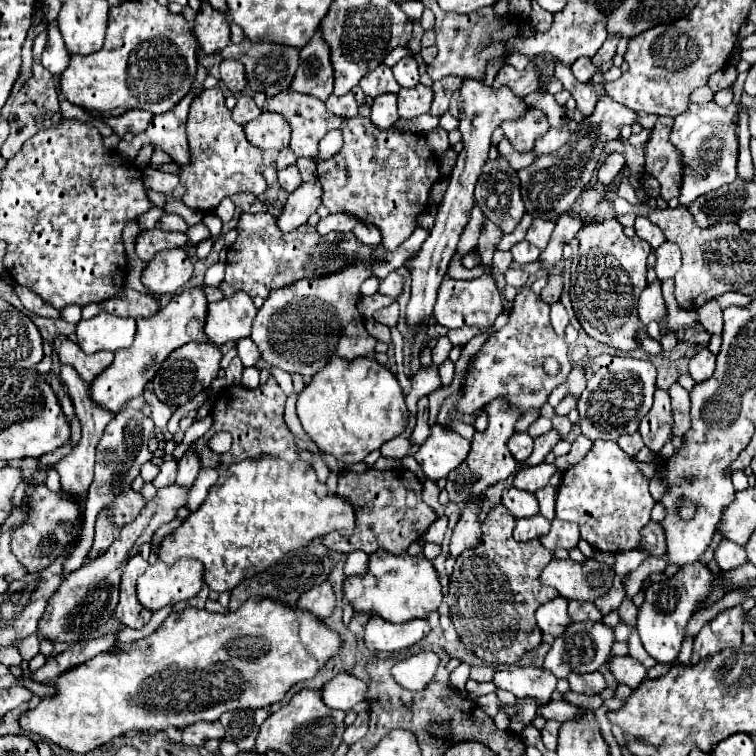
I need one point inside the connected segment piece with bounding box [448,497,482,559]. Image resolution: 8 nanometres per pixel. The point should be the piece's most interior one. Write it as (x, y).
(467, 533)

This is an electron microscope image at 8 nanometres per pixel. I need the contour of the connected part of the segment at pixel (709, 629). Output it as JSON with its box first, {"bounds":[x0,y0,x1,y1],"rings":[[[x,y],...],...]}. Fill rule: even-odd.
{"bounds":[690,607,744,665],"rings":[[[730,607],[722,611],[716,619],[706,623],[694,639],[694,655],[690,659],[690,665],[726,647],[740,647],[742,645],[742,623],[744,623],[742,607]]]}

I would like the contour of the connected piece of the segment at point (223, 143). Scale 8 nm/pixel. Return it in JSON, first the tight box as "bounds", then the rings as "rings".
{"bounds":[180,87,268,211],"rings":[[[220,87],[204,89],[202,95],[192,103],[188,115],[188,143],[192,165],[180,169],[180,183],[186,185],[186,195],[182,203],[194,211],[214,211],[224,197],[236,193],[260,195],[268,189],[266,179],[260,173],[262,151],[254,147],[244,133],[244,127],[234,123],[230,109],[224,105],[224,93]]]}

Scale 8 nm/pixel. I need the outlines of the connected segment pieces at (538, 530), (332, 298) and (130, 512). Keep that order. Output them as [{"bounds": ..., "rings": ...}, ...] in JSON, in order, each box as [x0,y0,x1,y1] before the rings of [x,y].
[{"bounds":[514,515,550,541],"rings":[[[534,515],[528,519],[518,519],[516,529],[514,529],[514,539],[516,541],[530,541],[530,539],[540,539],[550,531],[550,521],[546,521],[542,515]]]},{"bounds":[252,259,376,379],"rings":[[[360,259],[346,265],[328,277],[308,277],[298,283],[274,289],[254,317],[252,341],[256,343],[264,361],[310,379],[318,373],[330,357],[356,359],[374,351],[376,339],[366,333],[362,315],[356,309],[360,299],[360,285],[370,277],[370,267]]]},{"bounds":[110,487,146,527],"rings":[[[126,487],[122,493],[116,495],[116,499],[110,503],[114,507],[114,523],[118,527],[132,523],[138,515],[138,511],[142,511],[142,507],[146,507],[146,499],[134,491],[132,487]]]}]

